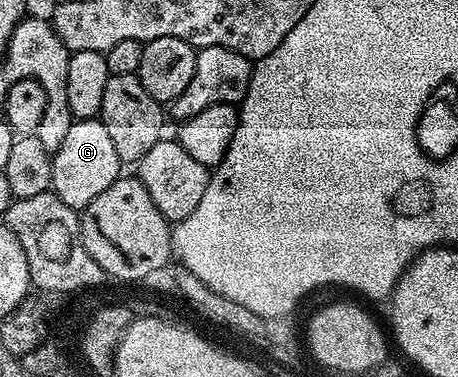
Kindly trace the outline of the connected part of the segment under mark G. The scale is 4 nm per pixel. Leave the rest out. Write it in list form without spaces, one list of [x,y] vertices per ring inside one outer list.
[[[102,119],[72,120],[65,139],[54,146],[51,166],[51,189],[61,199],[61,203],[76,211],[86,209],[93,199],[97,199],[97,195],[101,195],[101,191],[113,187],[113,183],[121,176],[121,162],[117,150],[113,148],[109,127],[105,127]]]

